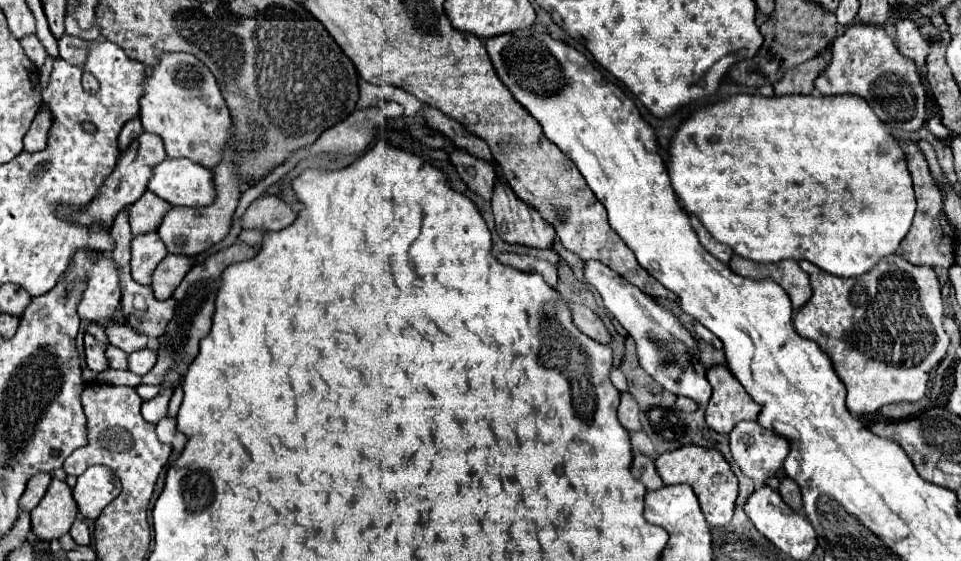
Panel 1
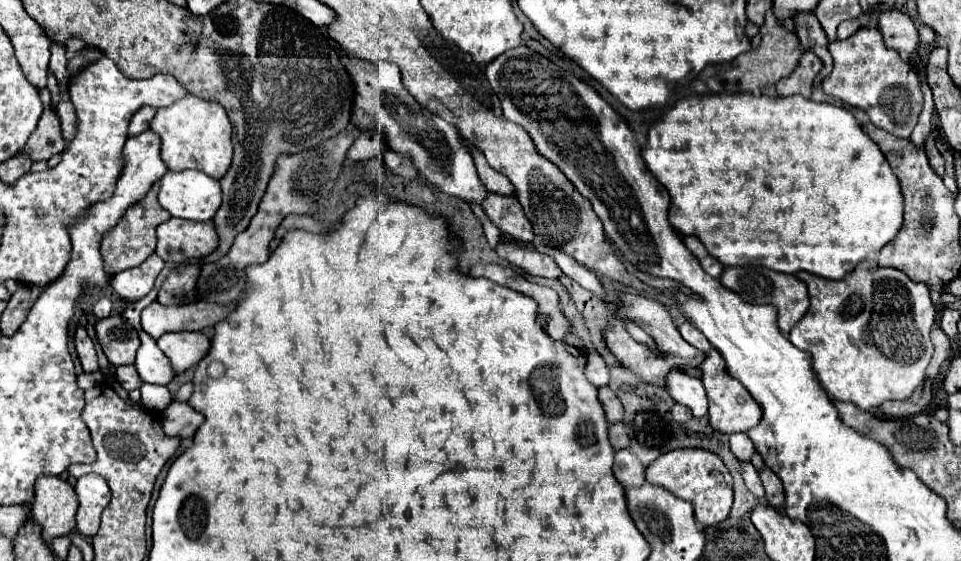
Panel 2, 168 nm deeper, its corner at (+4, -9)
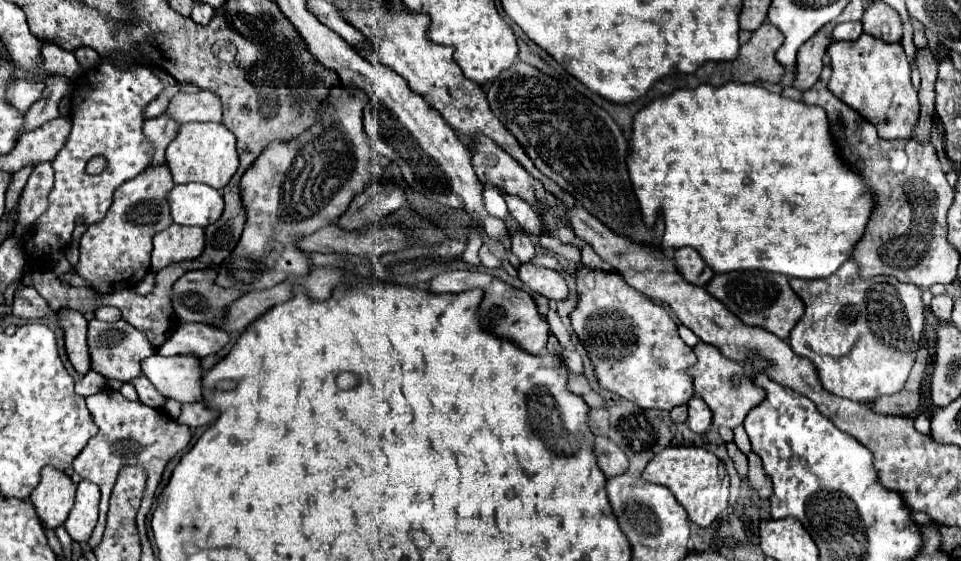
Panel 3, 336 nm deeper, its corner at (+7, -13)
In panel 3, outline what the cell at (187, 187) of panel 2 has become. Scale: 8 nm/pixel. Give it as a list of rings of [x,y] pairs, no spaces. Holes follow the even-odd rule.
[[[179,184],[169,192],[169,206],[175,224],[209,226],[223,212],[223,196],[219,190],[205,184]]]

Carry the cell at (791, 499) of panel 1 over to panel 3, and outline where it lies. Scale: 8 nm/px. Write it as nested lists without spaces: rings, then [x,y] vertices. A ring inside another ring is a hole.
[[[751,452],[747,454],[747,460],[749,460],[749,472],[747,472],[747,480],[751,484],[751,488],[761,496],[761,498],[769,498],[773,494],[773,486],[771,486],[771,480],[767,478],[767,474],[763,472],[763,466],[761,466],[761,458]]]

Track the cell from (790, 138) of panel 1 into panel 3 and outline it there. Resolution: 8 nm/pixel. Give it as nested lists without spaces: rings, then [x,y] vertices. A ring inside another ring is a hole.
[[[727,82],[719,88],[701,84],[691,90],[675,90],[669,96],[657,98],[651,104],[647,104],[643,110],[637,112],[633,120],[633,134],[629,140],[629,176],[641,214],[647,220],[647,224],[655,224],[657,218],[663,218],[665,232],[659,248],[677,250],[689,246],[701,254],[705,264],[715,274],[725,274],[733,270],[769,270],[785,274],[789,278],[807,278],[807,280],[827,278],[833,272],[837,272],[837,268],[845,260],[851,258],[853,246],[865,232],[867,220],[875,204],[875,198],[865,188],[865,180],[857,172],[851,172],[845,164],[841,164],[829,132],[829,120],[825,116],[825,110],[817,106],[807,106],[781,94],[773,94],[759,84]]]

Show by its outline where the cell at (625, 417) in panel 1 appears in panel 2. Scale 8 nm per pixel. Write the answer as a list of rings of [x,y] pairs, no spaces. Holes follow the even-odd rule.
[[[608,386],[598,388],[598,400],[602,402],[606,418],[608,418],[610,424],[622,422],[622,418],[624,418],[624,406],[620,404],[620,398]]]

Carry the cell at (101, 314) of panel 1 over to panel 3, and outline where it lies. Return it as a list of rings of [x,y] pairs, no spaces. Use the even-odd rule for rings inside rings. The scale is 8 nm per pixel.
[[[103,306],[103,308],[95,310],[95,318],[105,320],[105,322],[117,322],[121,318],[121,310],[113,308],[113,306]]]

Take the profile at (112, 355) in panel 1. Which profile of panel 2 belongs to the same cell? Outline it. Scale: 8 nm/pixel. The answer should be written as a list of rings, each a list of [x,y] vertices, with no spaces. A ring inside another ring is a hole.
[[[120,366],[120,368],[116,368],[116,380],[120,382],[120,386],[122,386],[126,392],[136,390],[136,388],[140,388],[140,384],[142,384],[142,380],[138,378],[138,372],[136,372],[134,366]]]

